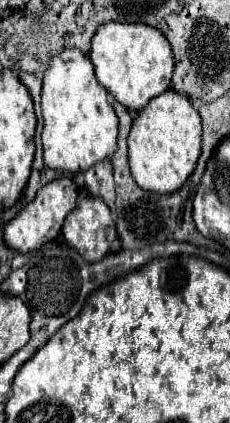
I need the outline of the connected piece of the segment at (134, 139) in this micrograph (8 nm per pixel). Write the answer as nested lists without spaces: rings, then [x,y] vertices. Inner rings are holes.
[[[168,90],[152,98],[148,106],[138,112],[128,136],[130,170],[136,184],[142,190],[158,194],[172,194],[180,190],[196,168],[200,156],[200,136],[200,114],[196,112],[188,96]]]

